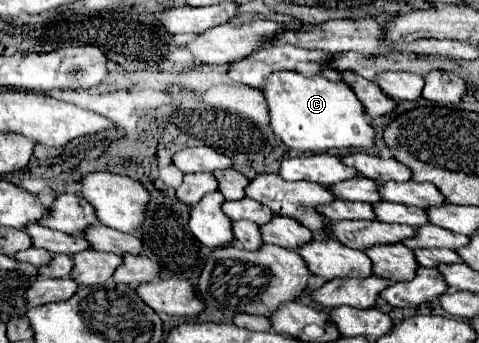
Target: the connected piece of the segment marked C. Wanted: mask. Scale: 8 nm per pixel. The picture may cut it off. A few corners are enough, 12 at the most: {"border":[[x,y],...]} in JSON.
{"border":[[275,71],[273,133],[299,153],[373,145],[343,81]]}

